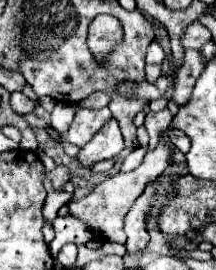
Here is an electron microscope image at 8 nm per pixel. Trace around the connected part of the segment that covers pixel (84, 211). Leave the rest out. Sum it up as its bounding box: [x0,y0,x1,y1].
[68,143,168,245]

